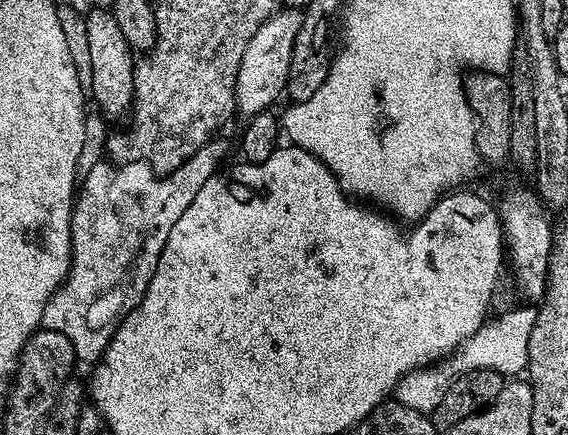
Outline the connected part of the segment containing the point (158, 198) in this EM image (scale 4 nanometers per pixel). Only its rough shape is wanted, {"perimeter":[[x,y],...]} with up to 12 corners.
{"perimeter":[[215,135],[159,175],[81,174],[70,270],[41,324],[101,361],[168,231],[219,172]]}

